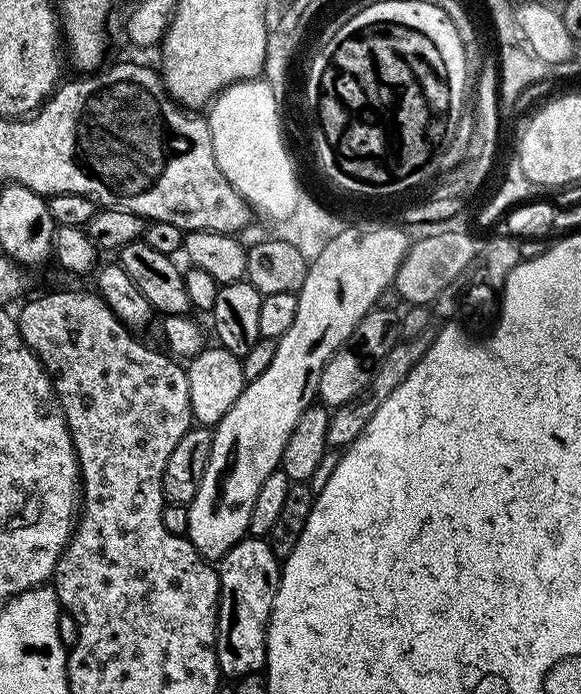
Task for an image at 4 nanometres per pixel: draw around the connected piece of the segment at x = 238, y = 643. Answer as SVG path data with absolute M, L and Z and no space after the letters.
M245 538L221 556L220 615L216 618L216 657L221 677L263 673L268 662L268 619L280 585L281 561L264 538Z

